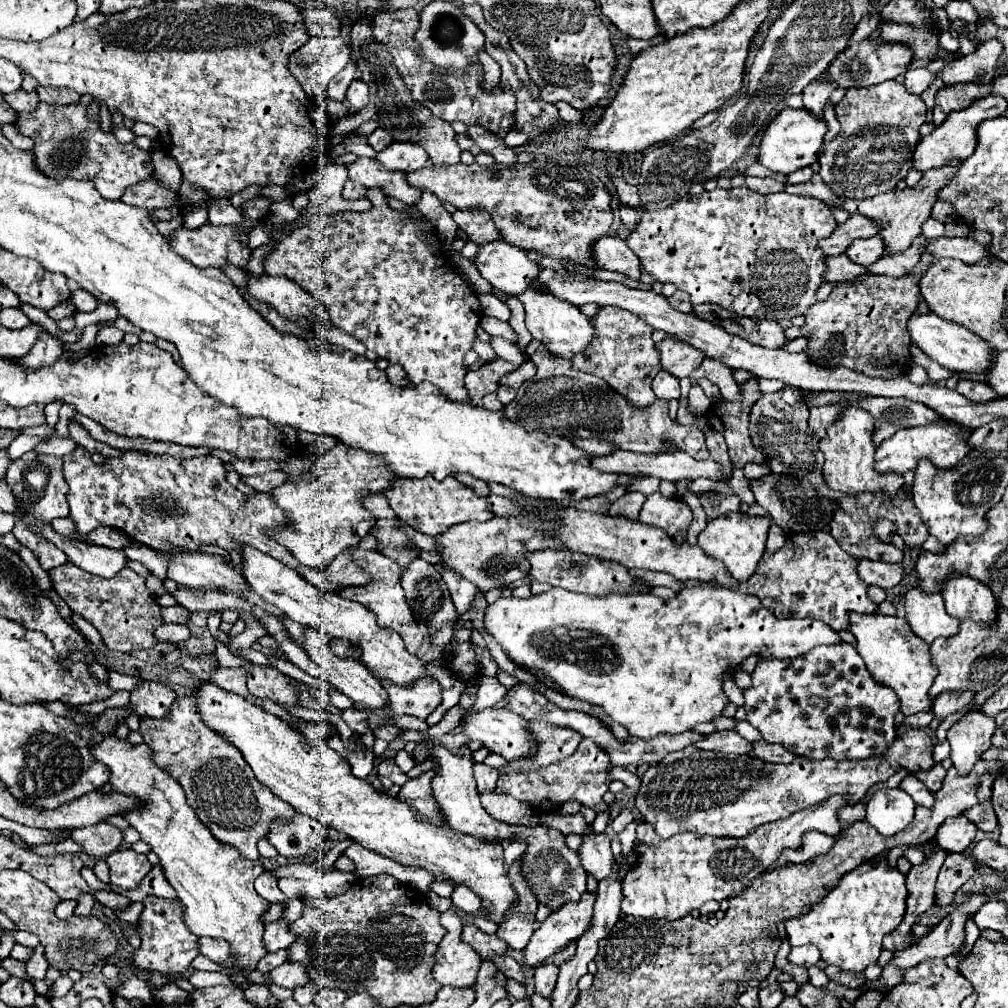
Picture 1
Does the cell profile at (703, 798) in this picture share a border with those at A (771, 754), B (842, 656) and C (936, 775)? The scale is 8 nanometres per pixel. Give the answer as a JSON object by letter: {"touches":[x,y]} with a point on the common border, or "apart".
{"A":{"touches":[772,762]},"B":{"touches":[846,759]},"C":{"touches":[925,769]}}

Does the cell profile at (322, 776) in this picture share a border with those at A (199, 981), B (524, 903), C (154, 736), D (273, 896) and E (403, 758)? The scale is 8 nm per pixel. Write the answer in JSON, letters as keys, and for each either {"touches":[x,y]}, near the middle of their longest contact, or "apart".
{"A":"apart","B":{"touches":[515,897]},"C":{"touches":[242,755]},"D":"apart","E":"apart"}

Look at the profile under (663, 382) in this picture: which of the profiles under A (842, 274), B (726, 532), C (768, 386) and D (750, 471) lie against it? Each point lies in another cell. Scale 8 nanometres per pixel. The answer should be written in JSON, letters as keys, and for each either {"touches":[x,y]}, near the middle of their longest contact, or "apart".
{"A":"apart","B":"apart","C":"apart","D":"apart"}

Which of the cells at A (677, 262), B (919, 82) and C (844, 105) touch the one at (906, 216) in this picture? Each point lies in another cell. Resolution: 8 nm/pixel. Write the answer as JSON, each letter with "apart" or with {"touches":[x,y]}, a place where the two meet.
{"A":{"touches":[809,196]},"B":"apart","C":{"touches":[851,197]}}

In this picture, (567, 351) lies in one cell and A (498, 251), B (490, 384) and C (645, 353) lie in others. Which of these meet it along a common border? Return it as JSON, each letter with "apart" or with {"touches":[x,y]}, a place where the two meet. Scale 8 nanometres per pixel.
{"A":{"touches":[527,288]},"B":"apart","C":{"touches":[590,343]}}

